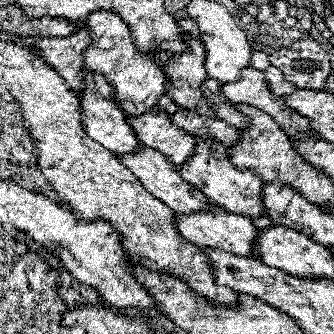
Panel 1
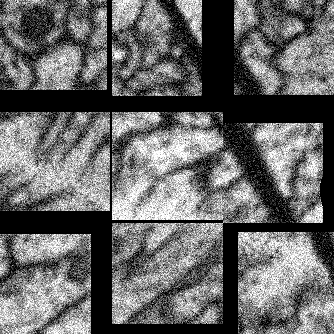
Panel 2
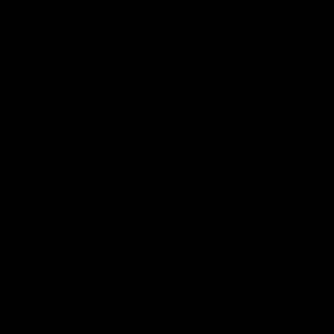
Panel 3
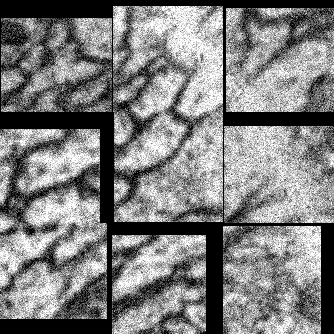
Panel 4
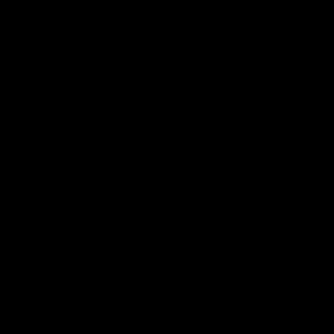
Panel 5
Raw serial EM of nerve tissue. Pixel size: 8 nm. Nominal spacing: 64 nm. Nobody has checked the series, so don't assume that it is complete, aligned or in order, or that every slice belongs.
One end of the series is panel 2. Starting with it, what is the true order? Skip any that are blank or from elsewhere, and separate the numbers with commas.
2, 1, 4

